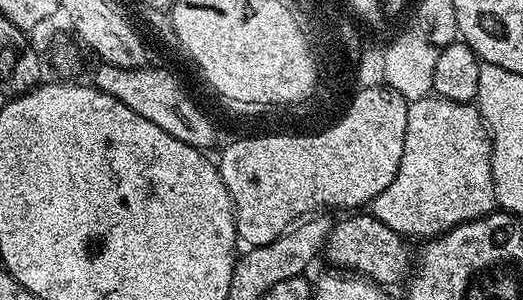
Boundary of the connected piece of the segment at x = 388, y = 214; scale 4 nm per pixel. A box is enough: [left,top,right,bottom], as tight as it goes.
[372,97,496,241]

